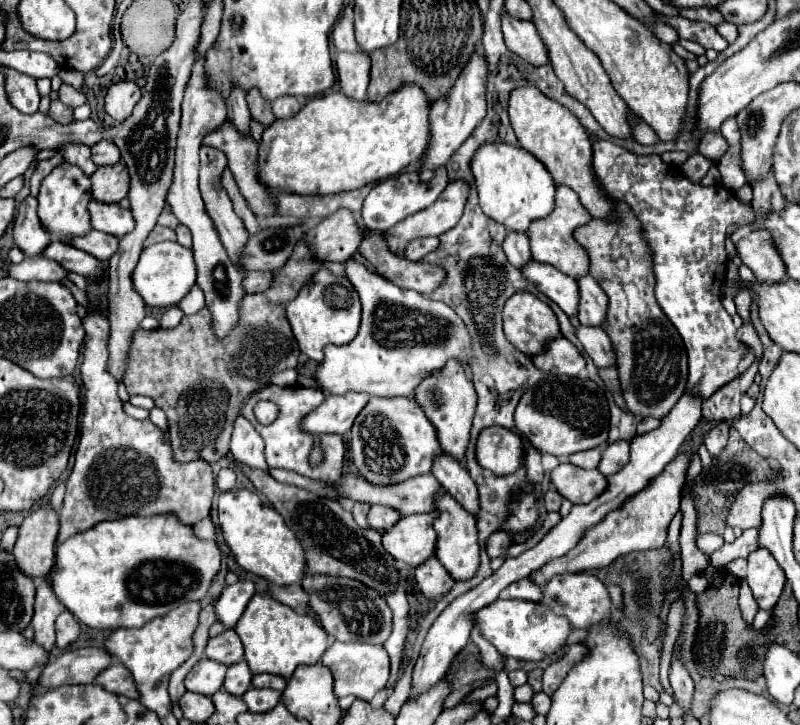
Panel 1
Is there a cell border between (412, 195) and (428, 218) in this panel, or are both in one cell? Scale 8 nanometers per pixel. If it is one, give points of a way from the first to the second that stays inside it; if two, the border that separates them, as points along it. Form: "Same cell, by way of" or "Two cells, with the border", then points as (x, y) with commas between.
Two cells, with the border (381, 233), (399, 224), (408, 216), (421, 212), (424, 208), (434, 204), (437, 197), (448, 187), (449, 183)

